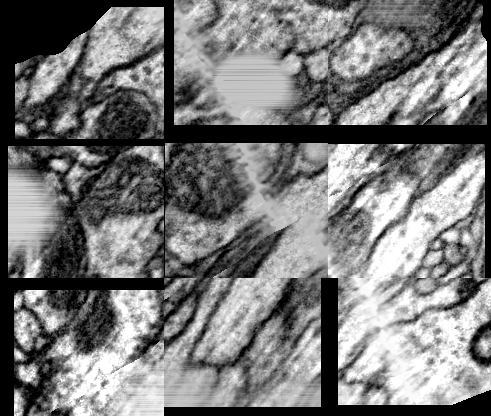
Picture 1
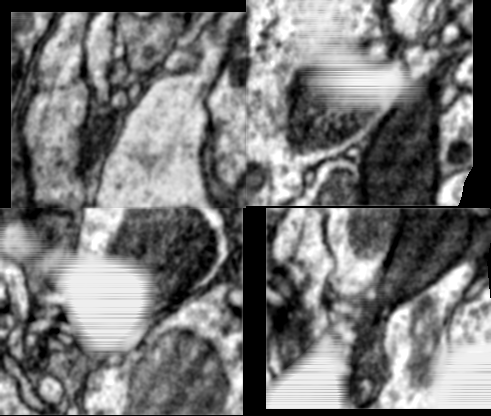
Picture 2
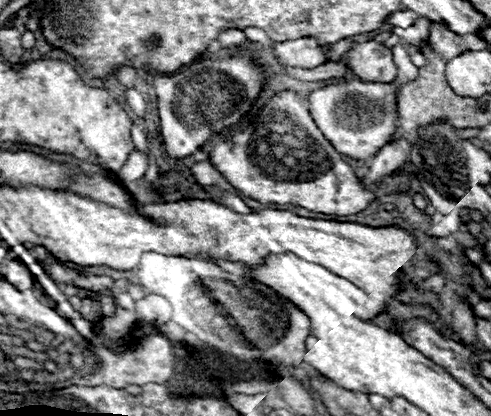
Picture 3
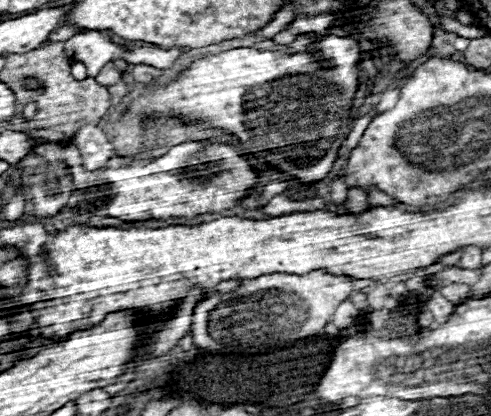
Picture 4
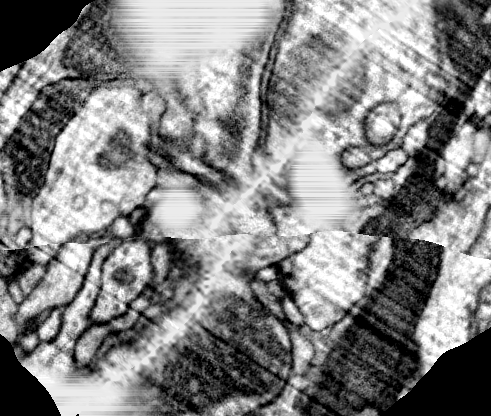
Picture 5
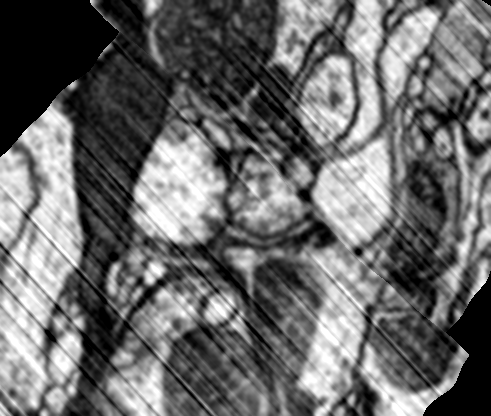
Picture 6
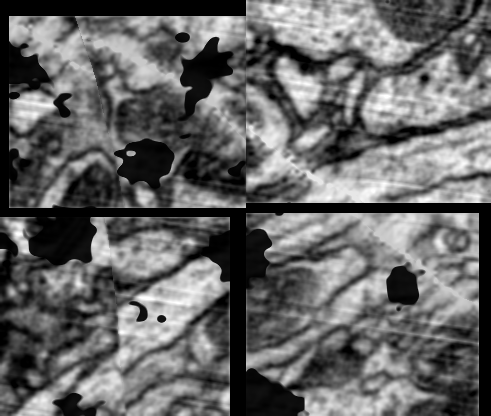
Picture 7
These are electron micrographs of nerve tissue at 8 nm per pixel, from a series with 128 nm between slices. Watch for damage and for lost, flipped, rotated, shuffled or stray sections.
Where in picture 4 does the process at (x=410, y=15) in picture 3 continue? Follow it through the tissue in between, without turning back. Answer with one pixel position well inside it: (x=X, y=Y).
(x=65, y=33)

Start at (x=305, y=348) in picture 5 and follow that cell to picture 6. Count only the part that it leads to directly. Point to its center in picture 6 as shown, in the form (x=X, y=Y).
(x=221, y=140)

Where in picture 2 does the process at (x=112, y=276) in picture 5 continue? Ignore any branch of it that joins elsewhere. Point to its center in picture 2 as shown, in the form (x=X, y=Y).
(x=237, y=104)

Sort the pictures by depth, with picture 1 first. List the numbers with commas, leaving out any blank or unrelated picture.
1, 7, 3, 4, 2, 6, 5

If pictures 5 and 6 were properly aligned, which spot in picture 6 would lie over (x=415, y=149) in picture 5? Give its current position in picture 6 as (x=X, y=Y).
(x=108, y=326)

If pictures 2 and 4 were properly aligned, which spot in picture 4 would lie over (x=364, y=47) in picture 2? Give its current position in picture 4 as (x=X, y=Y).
(x=84, y=343)

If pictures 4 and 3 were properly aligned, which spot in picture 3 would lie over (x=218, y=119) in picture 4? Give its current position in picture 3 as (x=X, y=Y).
(x=282, y=110)

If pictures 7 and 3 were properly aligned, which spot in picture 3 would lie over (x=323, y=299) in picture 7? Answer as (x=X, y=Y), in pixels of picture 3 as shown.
(x=168, y=298)

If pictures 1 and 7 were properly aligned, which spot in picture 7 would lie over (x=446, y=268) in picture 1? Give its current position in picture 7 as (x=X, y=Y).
(x=395, y=339)

